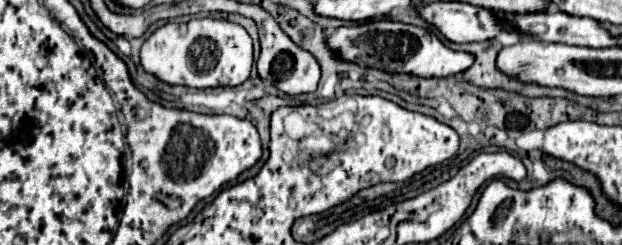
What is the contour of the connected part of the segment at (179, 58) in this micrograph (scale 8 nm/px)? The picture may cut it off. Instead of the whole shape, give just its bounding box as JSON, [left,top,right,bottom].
[141,18,253,88]

